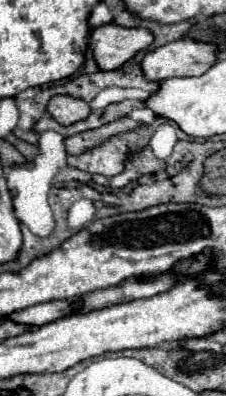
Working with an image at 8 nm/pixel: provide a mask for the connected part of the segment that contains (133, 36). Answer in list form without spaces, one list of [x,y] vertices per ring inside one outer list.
[[[113,23],[93,29],[89,37],[89,47],[93,51],[95,63],[101,71],[119,69],[135,53],[147,49],[153,35],[147,29],[125,29]]]

